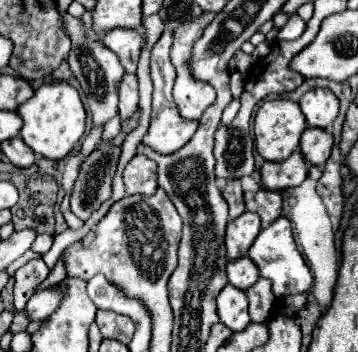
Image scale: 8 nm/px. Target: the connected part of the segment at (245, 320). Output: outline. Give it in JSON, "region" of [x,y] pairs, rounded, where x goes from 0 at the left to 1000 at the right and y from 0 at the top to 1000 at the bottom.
{"region":[[[631,810],[609,844],[609,901],[615,912],[648,935],[648,940],[676,940],[693,918],[698,918],[698,895],[693,895],[693,849],[687,832],[659,821],[654,810]]]}

